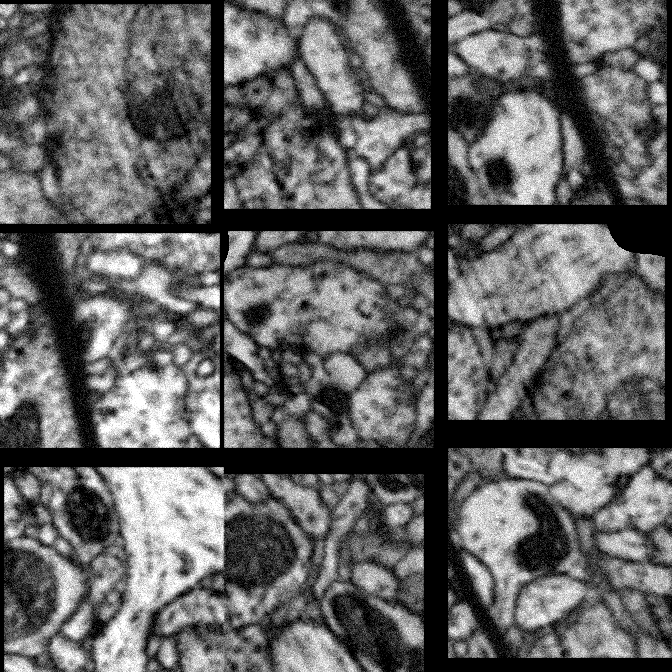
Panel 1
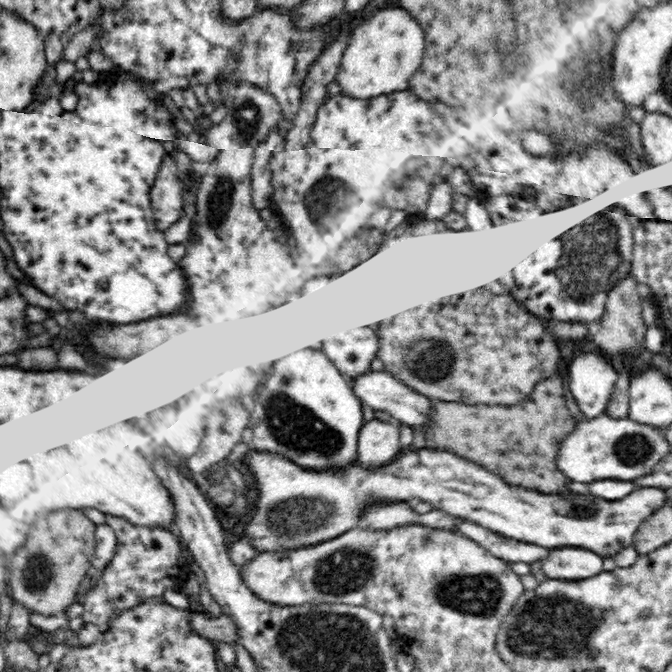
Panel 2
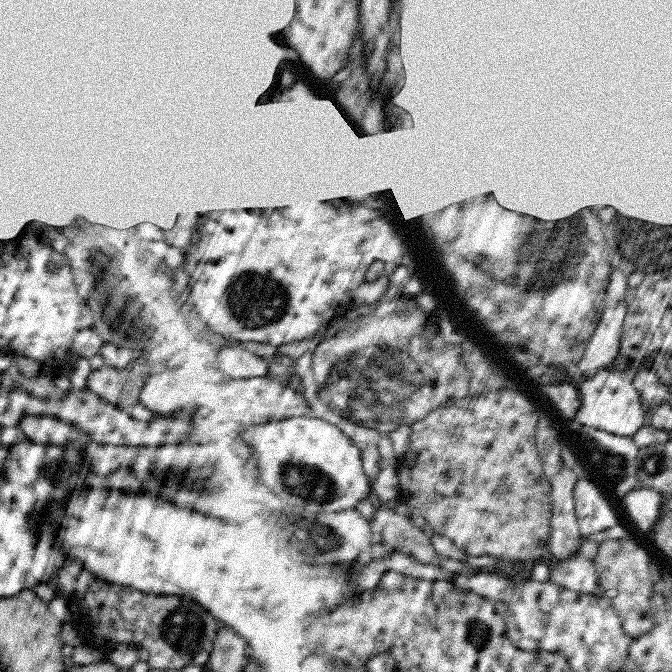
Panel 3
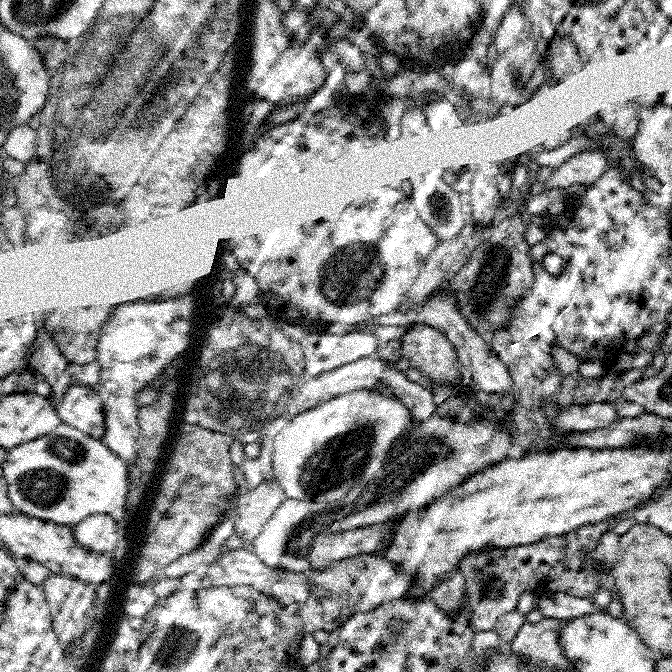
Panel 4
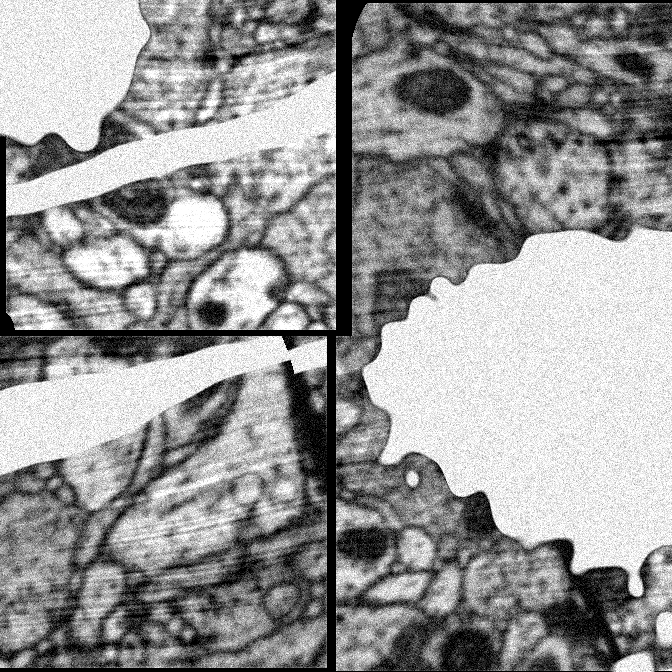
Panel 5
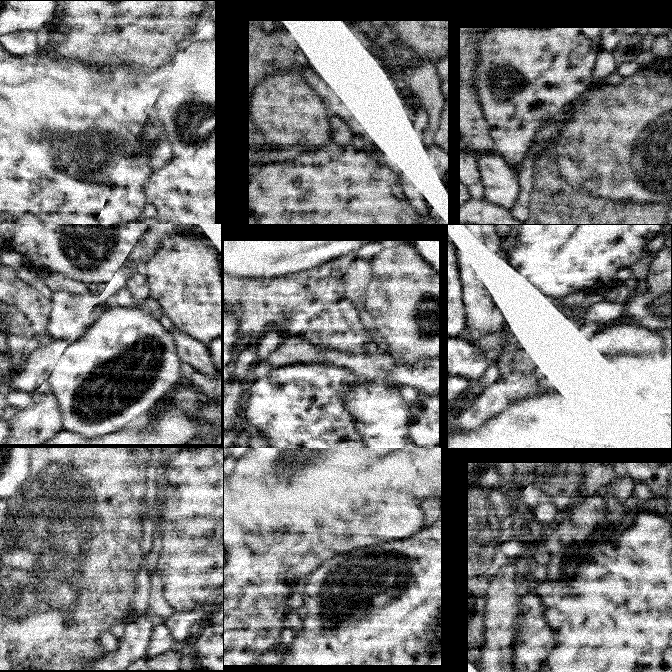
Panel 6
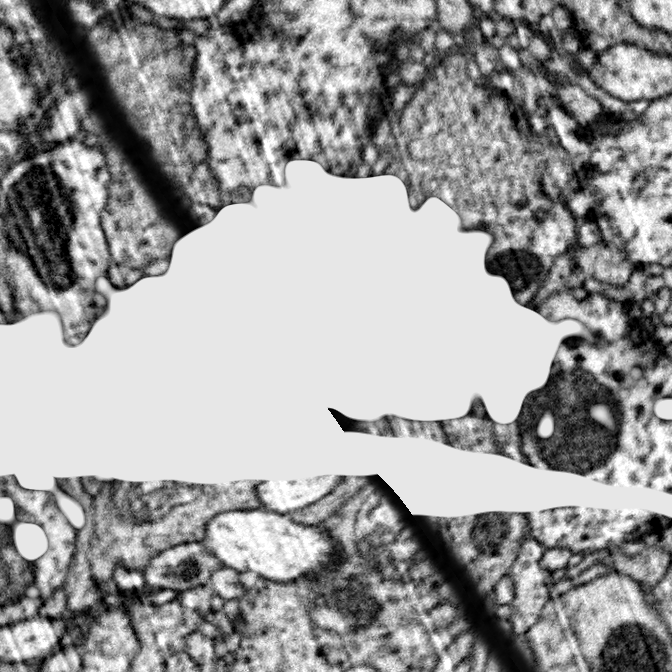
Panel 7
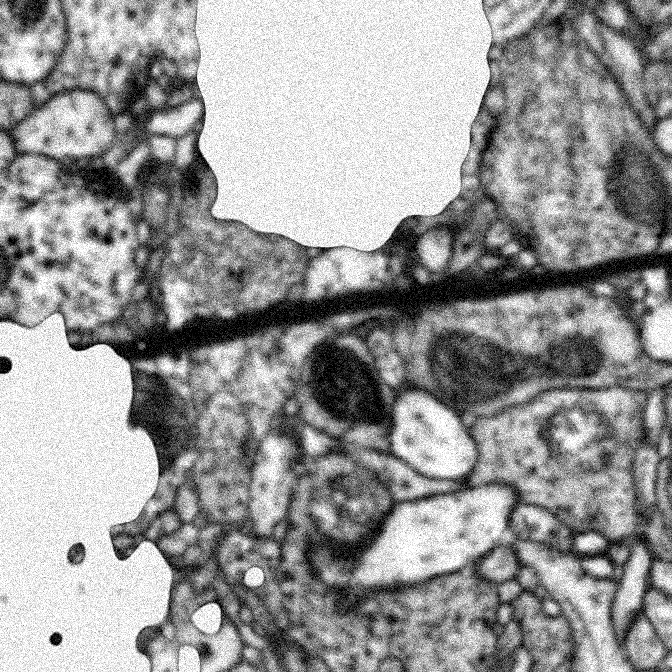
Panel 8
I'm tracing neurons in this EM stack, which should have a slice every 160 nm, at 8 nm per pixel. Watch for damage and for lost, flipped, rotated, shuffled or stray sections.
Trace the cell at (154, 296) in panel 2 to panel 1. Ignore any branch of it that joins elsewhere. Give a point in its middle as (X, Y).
(380, 408)

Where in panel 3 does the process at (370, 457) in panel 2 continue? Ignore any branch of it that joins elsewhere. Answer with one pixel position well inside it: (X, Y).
(400, 534)

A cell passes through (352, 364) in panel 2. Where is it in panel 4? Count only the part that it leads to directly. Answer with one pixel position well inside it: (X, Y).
(325, 353)

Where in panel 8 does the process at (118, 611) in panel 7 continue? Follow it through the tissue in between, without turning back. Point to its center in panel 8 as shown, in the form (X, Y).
(645, 652)

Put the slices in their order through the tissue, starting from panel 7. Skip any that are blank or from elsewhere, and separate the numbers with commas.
7, 8, 5, 1, 3, 4, 6, 2

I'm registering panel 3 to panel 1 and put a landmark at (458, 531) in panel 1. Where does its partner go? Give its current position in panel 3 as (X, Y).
(571, 472)

